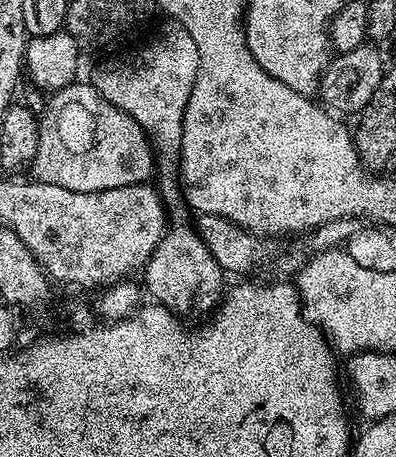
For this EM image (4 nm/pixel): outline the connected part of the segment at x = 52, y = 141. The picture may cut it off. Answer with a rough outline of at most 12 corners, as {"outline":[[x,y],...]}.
{"outline":[[92,83],[40,113],[32,179],[76,192],[152,181],[149,137]]}

